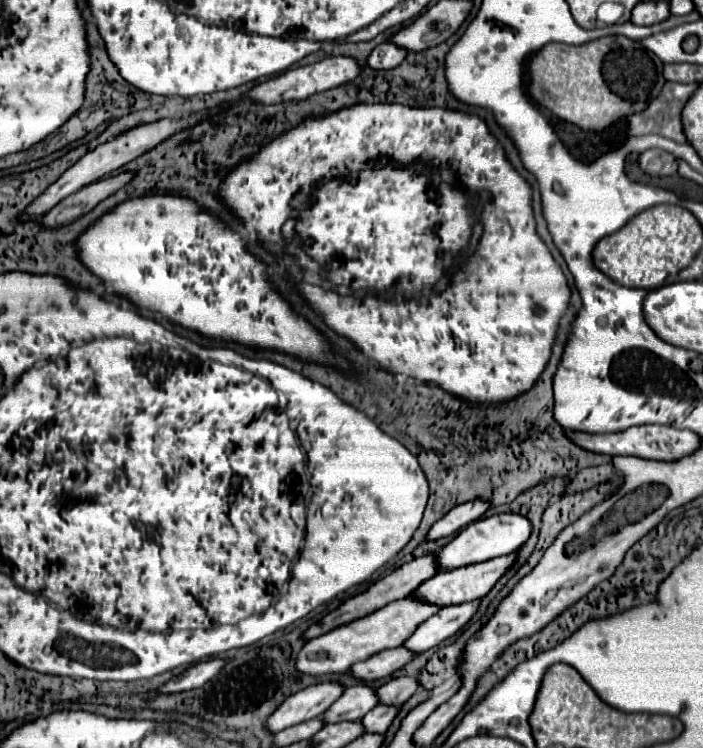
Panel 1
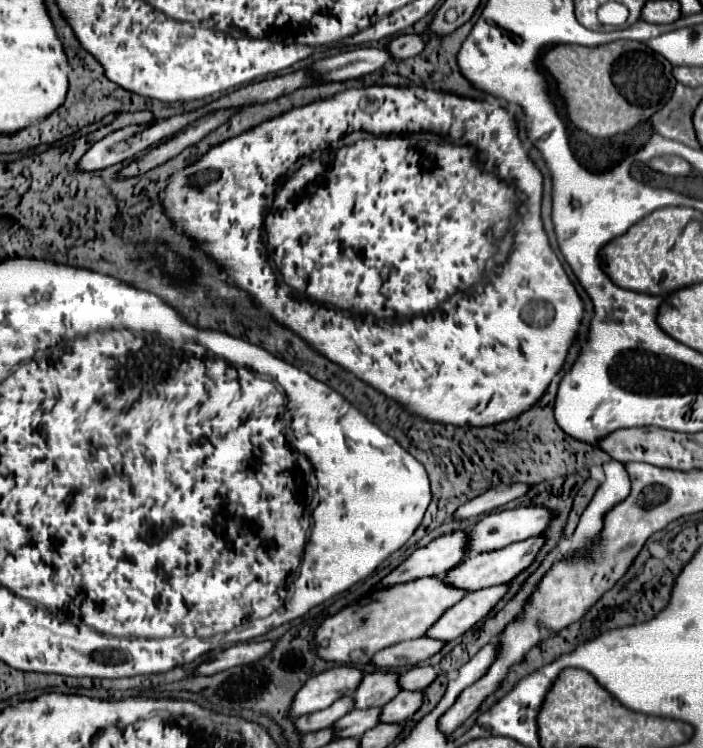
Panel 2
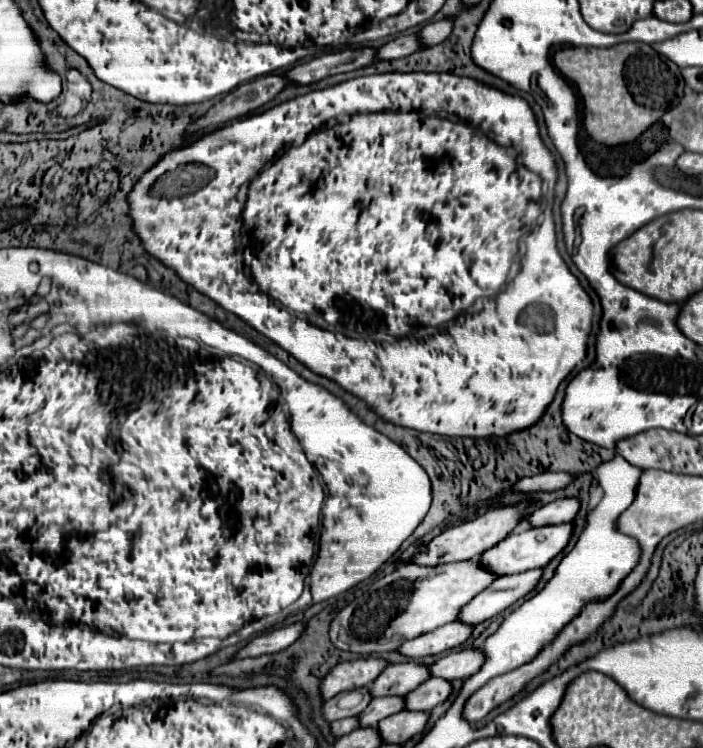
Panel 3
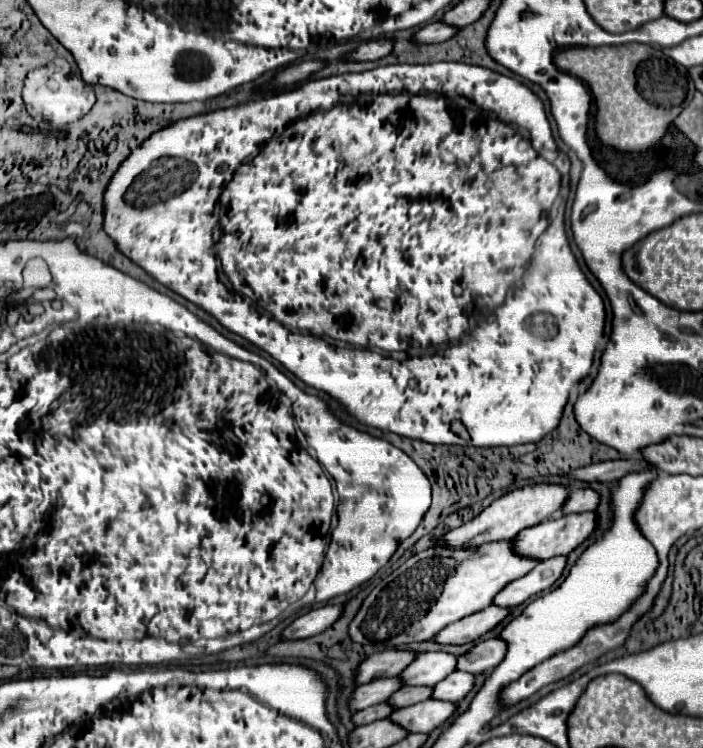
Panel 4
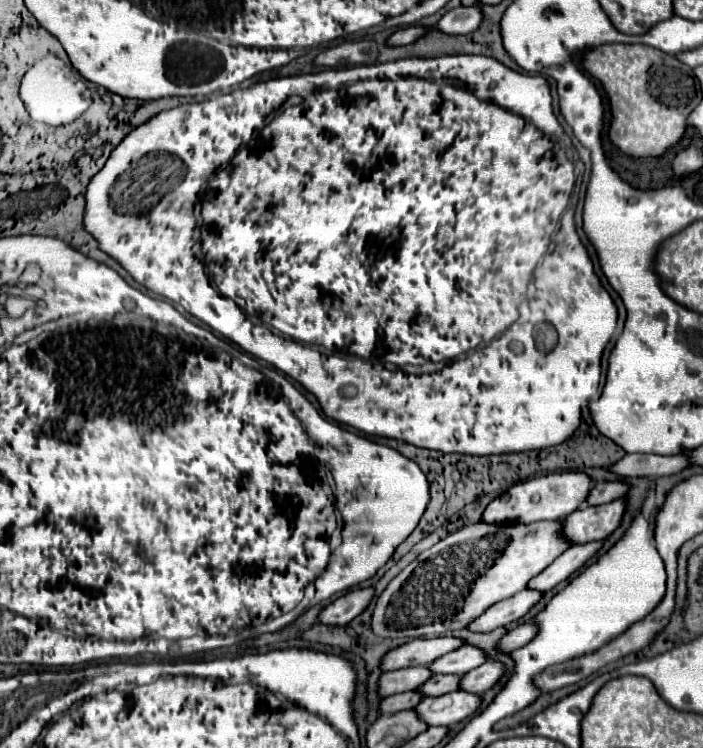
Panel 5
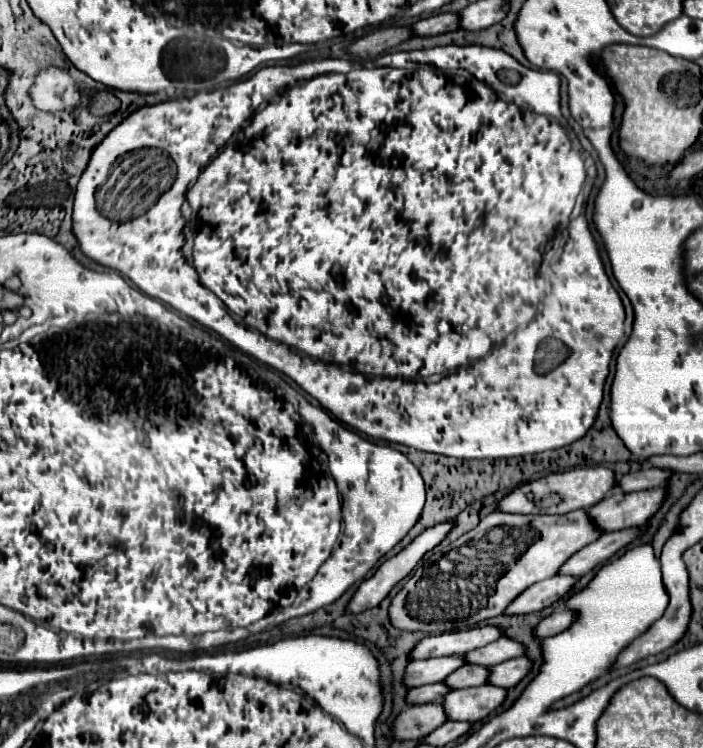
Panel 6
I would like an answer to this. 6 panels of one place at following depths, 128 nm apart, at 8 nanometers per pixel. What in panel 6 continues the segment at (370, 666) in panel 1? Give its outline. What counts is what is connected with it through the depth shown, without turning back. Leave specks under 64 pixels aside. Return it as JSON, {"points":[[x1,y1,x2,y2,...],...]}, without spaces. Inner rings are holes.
{"points":[[552,576,548,580,542,580,540,584,532,584,532,588,526,588,506,610,506,614,528,614,538,612,546,606,552,606,558,602,564,594,570,592,570,588,580,580,580,576]]}

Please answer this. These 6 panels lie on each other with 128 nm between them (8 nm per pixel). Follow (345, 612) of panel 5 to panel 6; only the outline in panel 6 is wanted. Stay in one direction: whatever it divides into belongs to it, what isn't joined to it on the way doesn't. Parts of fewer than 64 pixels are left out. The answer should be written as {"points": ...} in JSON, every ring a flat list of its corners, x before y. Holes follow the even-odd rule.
{"points":[[444,520,444,522,440,522,440,524,434,524,432,528,426,528,422,534,418,534,418,536,416,536,404,550,400,550,396,556,384,560,384,562,380,564,380,568,374,572,374,576,368,578,368,580,364,580,364,582,360,584,360,588,356,590,354,598,352,598,350,604,348,604,348,612,358,614,358,612,364,612,364,610,368,610,368,608,378,606,378,604,390,594,390,590,392,590,400,580,404,580,404,578,412,572,412,568,416,568,416,564,422,560,422,556,424,556,426,552,434,550,434,548,452,532,454,526,456,526,454,520]]}

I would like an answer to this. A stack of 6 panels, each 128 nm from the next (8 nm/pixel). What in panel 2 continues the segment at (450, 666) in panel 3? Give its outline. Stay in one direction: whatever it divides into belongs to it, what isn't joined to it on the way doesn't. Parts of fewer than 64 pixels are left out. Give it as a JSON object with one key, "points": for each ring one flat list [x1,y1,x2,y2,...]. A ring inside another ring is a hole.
{"points":[[414,666,412,670,408,670,400,676,400,686,402,686,402,690,424,690,440,674,442,672,438,666]]}

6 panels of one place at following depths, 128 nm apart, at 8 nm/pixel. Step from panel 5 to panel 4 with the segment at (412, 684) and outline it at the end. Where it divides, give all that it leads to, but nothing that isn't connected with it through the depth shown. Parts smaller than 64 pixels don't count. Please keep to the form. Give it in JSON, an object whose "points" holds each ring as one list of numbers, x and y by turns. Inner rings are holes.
{"points":[[380,678,380,680,372,680,368,684,362,684,356,688,352,700,350,700,350,708,352,710,364,710,368,706,386,702,398,688,402,688,404,682,402,678]]}

